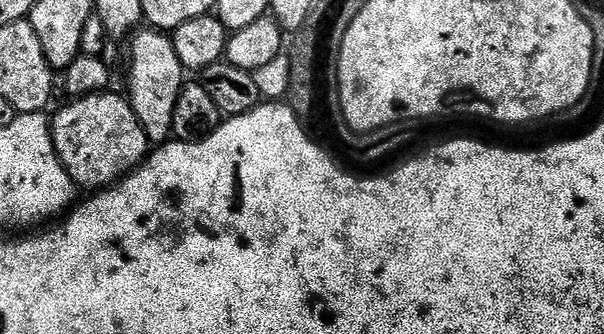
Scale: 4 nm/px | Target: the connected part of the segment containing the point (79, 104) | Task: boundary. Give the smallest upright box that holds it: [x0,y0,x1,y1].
[50,90,150,190]

